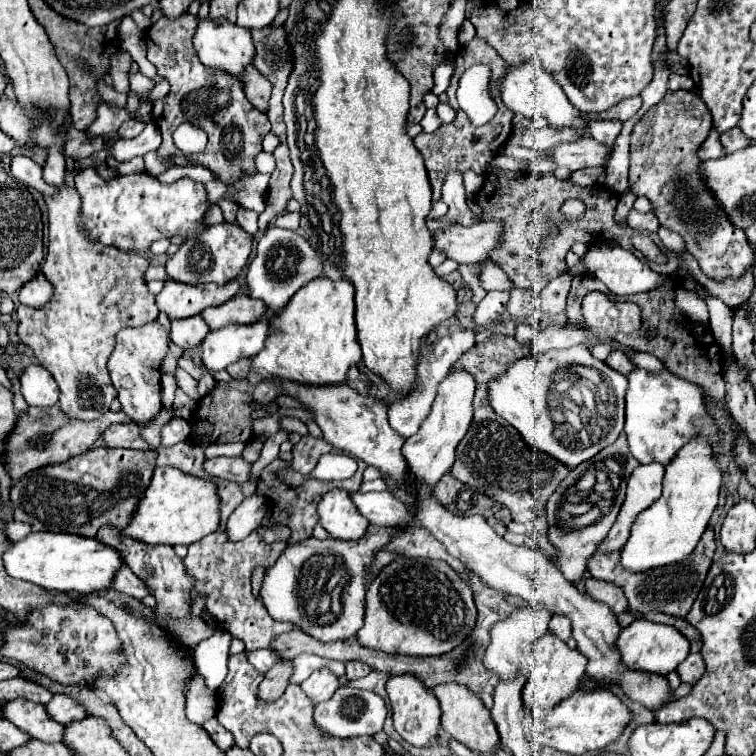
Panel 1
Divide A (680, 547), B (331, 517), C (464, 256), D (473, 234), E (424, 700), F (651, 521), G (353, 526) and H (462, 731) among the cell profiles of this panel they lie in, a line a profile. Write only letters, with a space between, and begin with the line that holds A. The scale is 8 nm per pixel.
A F
B G
C D
E
H

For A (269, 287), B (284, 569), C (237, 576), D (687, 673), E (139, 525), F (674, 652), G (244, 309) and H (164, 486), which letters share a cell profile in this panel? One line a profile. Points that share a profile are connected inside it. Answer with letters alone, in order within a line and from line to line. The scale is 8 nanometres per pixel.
A
B
C
D
E H
F
G

